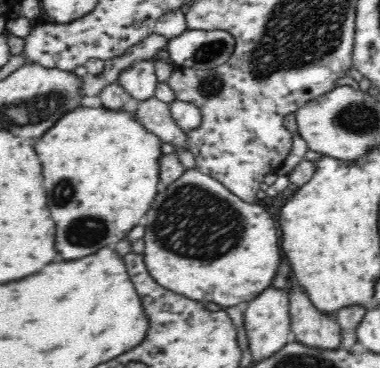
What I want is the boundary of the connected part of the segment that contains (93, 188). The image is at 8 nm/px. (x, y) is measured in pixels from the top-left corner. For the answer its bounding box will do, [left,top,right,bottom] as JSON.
[35,106,162,259]

